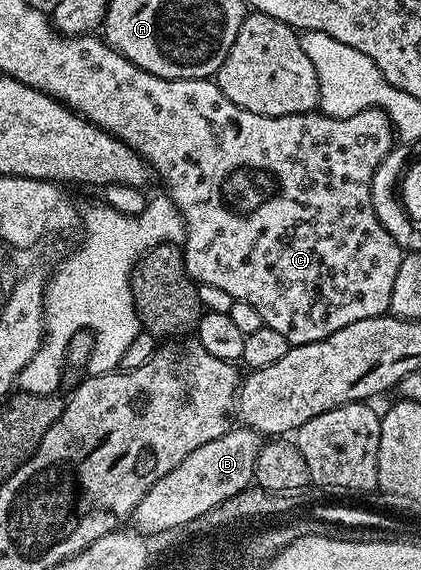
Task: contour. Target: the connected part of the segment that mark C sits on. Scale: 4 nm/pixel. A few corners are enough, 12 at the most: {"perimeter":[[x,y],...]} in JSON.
{"perimeter":[[214,78],[139,156],[197,284],[292,345],[390,312],[385,112]]}

